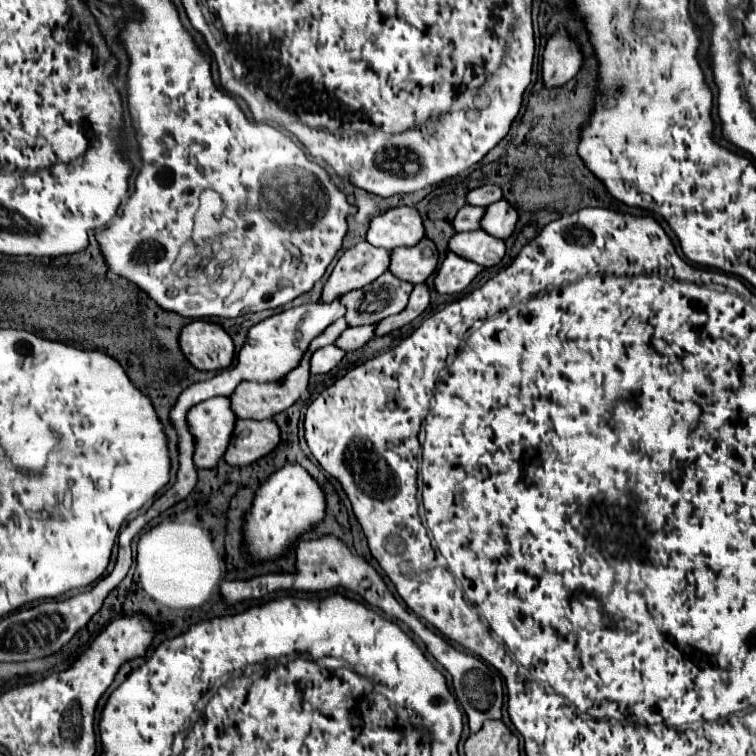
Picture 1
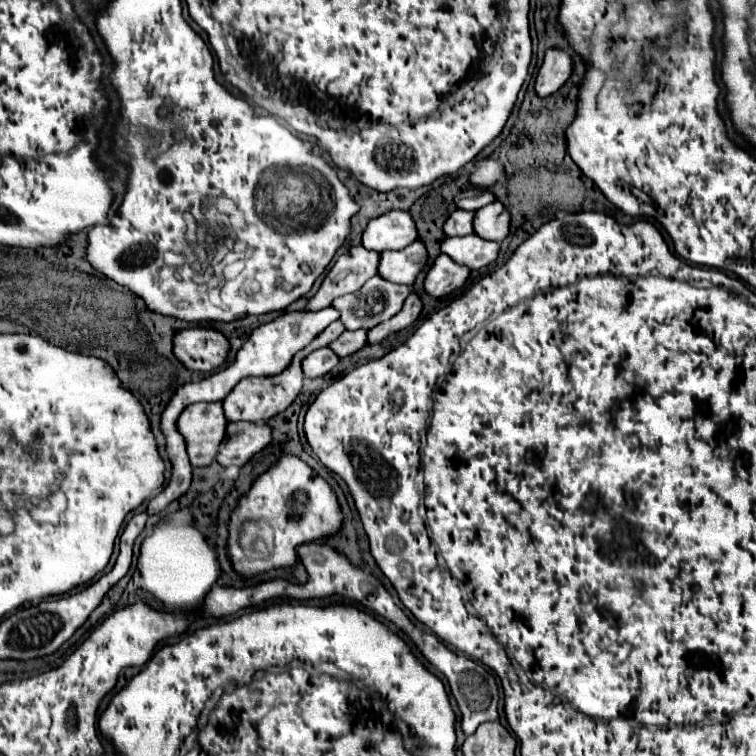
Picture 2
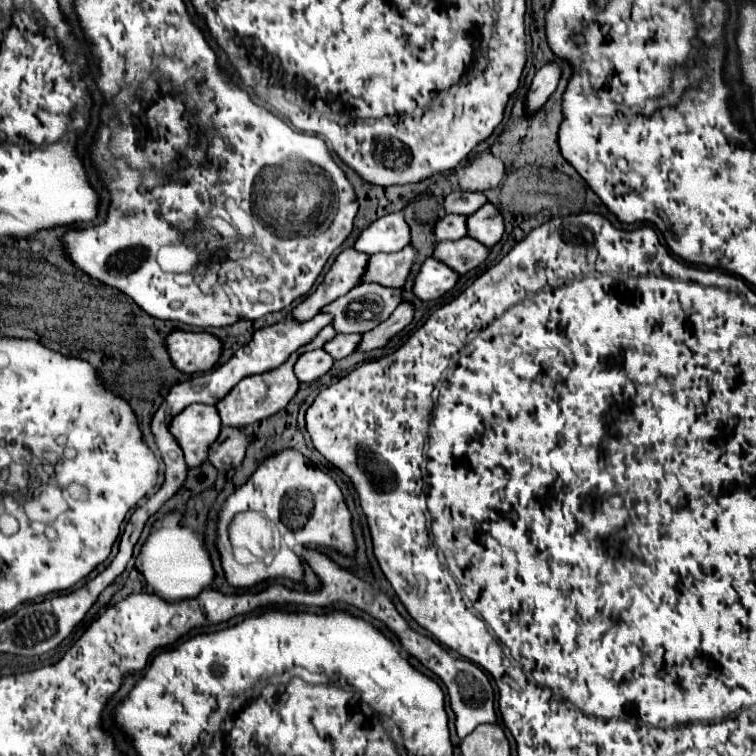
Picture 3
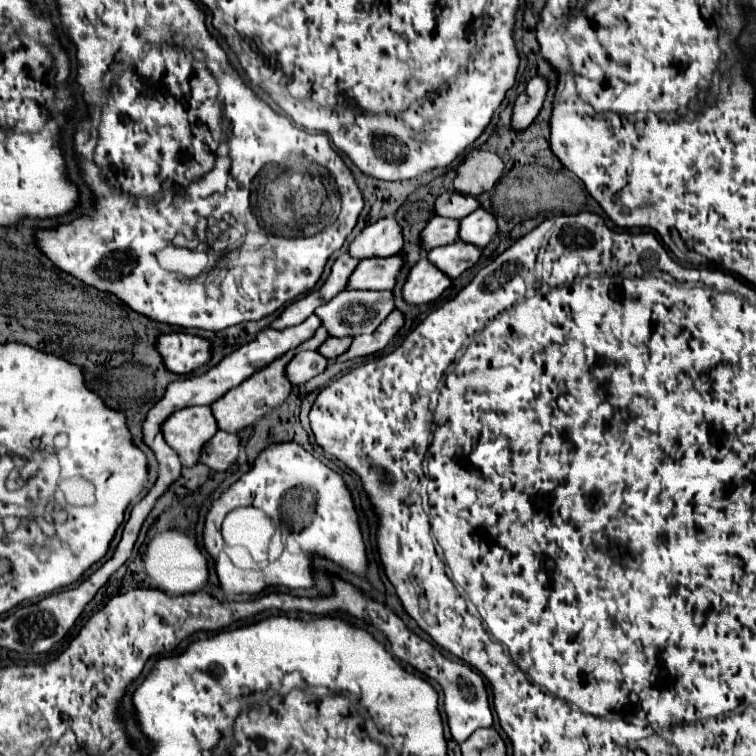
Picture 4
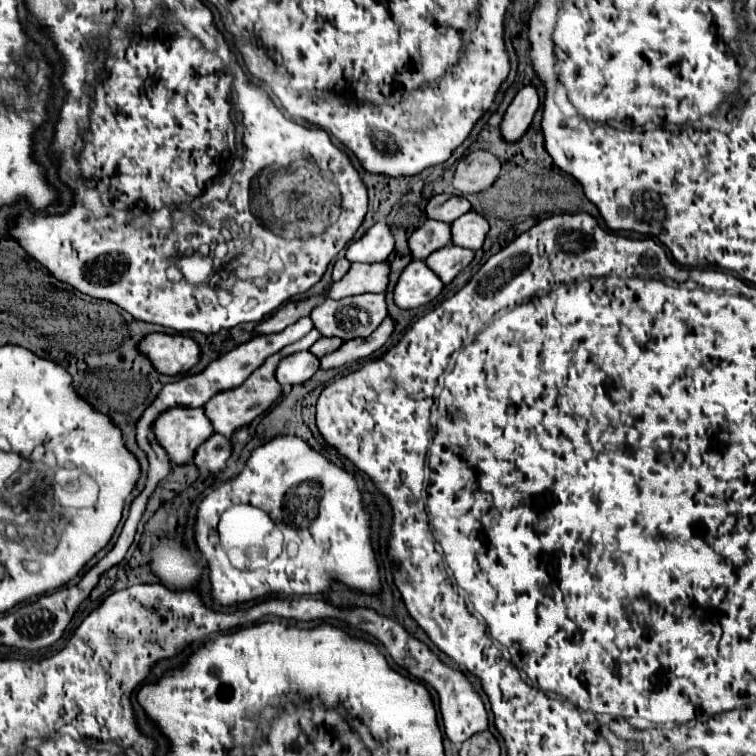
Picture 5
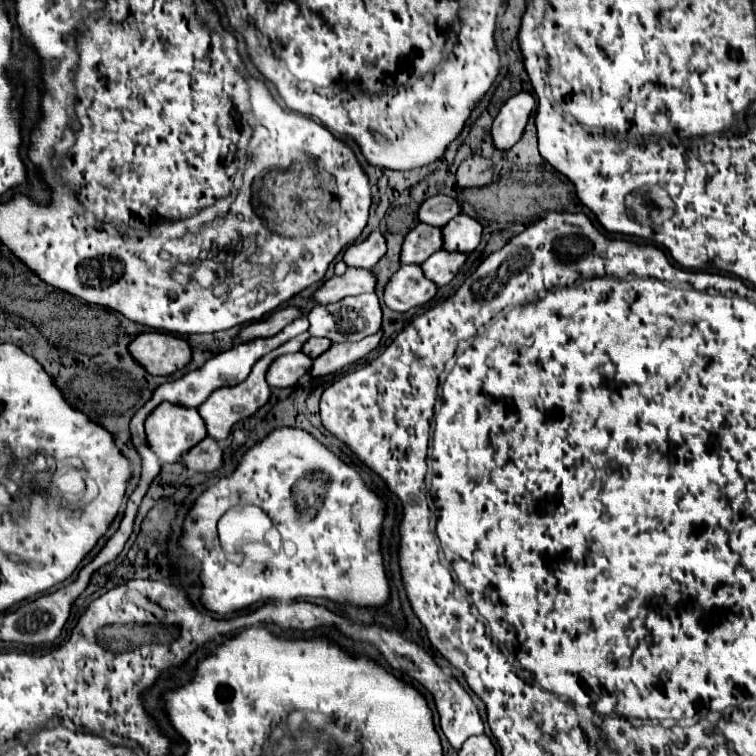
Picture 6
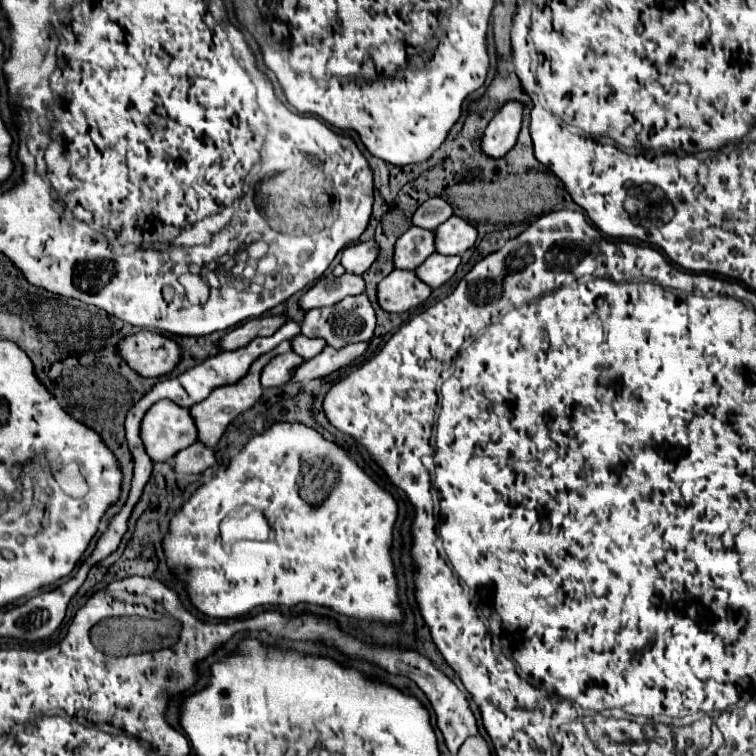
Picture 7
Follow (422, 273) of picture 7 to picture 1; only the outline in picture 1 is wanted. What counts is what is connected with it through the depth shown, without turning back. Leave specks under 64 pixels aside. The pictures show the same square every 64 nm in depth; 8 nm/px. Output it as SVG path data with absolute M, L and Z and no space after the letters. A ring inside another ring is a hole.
M482 230L460 232L460 234L452 236L452 240L448 242L448 250L464 260L472 260L472 262L488 268L502 260L504 242L494 236L488 236Z

